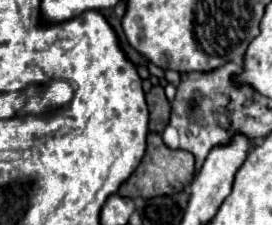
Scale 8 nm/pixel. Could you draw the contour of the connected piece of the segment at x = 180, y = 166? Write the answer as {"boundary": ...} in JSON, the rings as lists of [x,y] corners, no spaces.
{"boundary":[[[150,132],[148,134],[148,148],[146,154],[140,162],[140,166],[134,170],[134,174],[120,186],[118,194],[120,196],[130,196],[130,198],[154,198],[154,196],[164,196],[164,194],[176,194],[180,192],[188,182],[194,178],[194,158],[192,154],[184,150],[170,150],[162,142],[160,132]]]}

